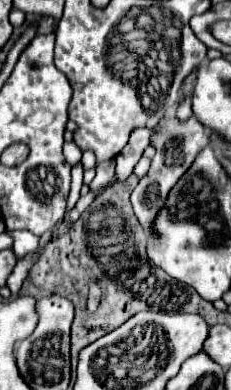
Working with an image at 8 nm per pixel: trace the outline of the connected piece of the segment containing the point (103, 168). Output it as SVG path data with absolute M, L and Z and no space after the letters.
M103 161L103 163L97 163L97 175L95 179L91 181L91 189L101 189L113 175L115 175L115 161Z

